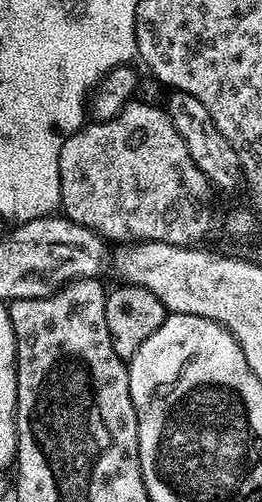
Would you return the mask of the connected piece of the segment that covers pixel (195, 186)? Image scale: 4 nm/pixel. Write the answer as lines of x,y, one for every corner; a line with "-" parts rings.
136,104
125,105
115,118
83,124
60,147
61,212
110,243
163,241
193,246
210,229
210,180
192,163
192,155
188,155
188,147
172,127
165,108

